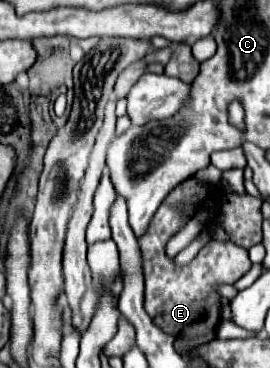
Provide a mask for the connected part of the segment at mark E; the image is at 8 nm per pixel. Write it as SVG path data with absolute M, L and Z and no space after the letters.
M186 179L178 185L154 213L150 227L142 237L138 237L142 255L144 255L144 273L146 273L146 297L144 309L164 333L174 335L178 339L196 339L208 333L214 333L220 323L220 285L234 285L248 269L252 267L248 259L248 251L232 241L210 241L204 245L198 255L186 263L176 265L174 257L166 255L166 243L174 233L178 233L186 221L190 211L208 197L210 185L200 179Z

